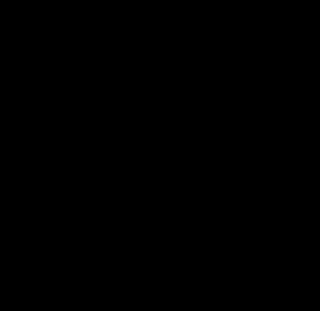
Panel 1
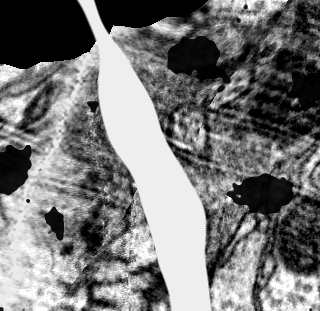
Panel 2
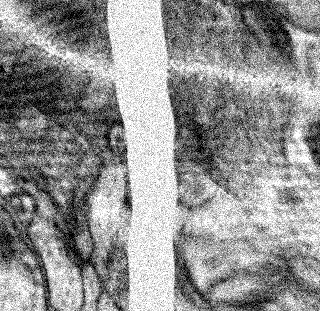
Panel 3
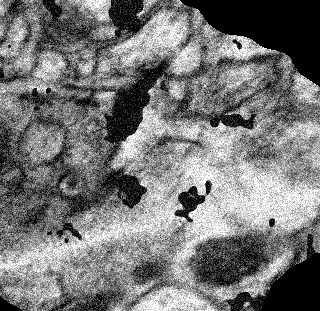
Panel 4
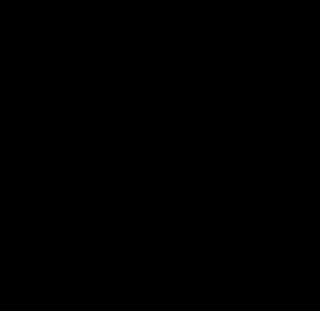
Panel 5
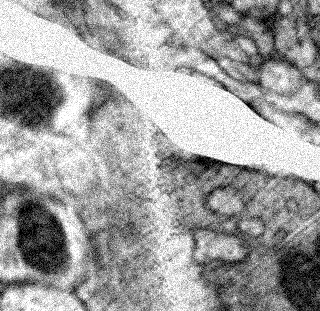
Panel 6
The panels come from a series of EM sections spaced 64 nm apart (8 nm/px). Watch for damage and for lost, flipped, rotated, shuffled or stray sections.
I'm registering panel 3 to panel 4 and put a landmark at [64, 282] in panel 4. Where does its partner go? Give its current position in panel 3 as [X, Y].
[228, 32]

